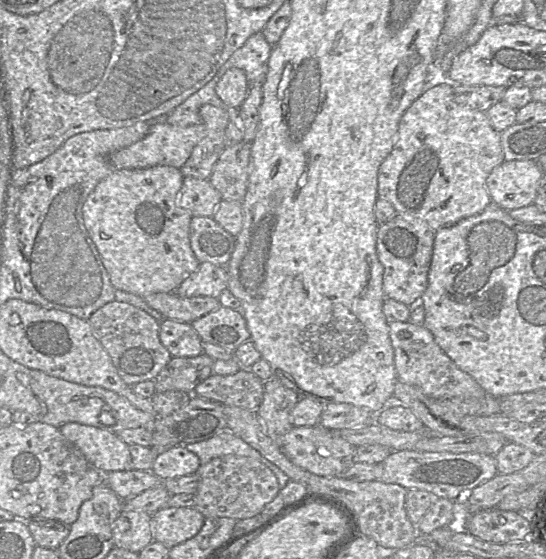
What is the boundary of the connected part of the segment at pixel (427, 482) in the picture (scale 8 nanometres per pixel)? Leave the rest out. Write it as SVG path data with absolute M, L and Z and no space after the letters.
M416 450L392 451L382 462L383 474L379 481L399 484L409 489L421 489L452 501L460 501L467 493L498 474L494 456L482 453L419 452Z

